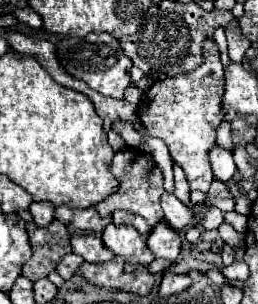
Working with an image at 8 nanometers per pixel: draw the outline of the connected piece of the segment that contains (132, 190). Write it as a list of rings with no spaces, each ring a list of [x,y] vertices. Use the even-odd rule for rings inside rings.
[[[125,146],[113,158],[113,174],[117,174],[119,190],[115,194],[107,196],[103,202],[99,202],[95,206],[97,212],[101,212],[101,216],[111,216],[113,210],[123,208],[123,210],[129,210],[137,216],[143,216],[149,226],[155,226],[163,218],[163,210],[159,204],[161,194],[163,194],[163,172],[157,168],[155,160],[151,156],[135,150],[135,148]]]

